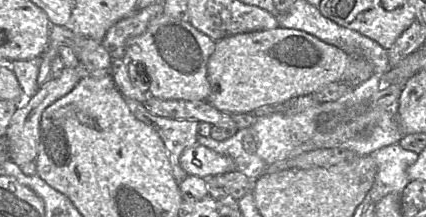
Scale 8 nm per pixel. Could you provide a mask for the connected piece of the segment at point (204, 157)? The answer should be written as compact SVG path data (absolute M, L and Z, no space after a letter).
M199 143L186 148L180 158L180 165L188 175L209 178L236 169L232 158L219 154Z

